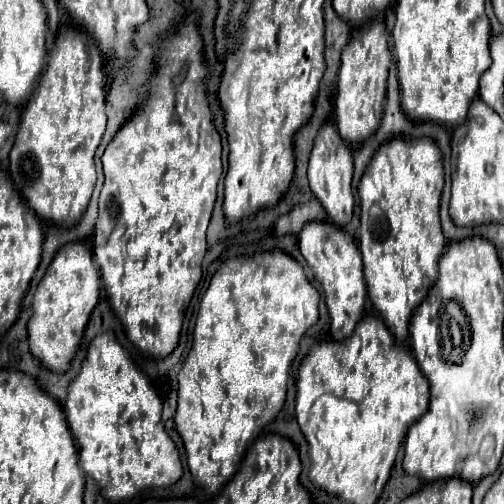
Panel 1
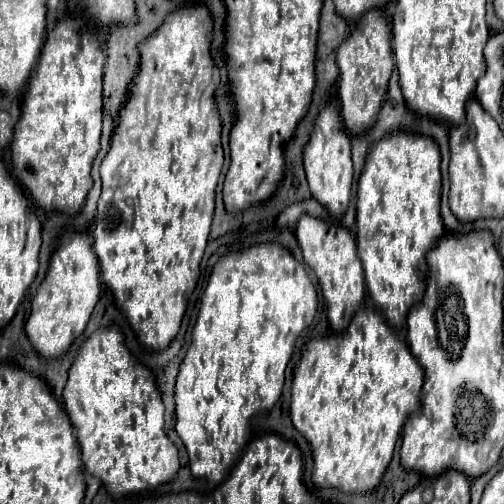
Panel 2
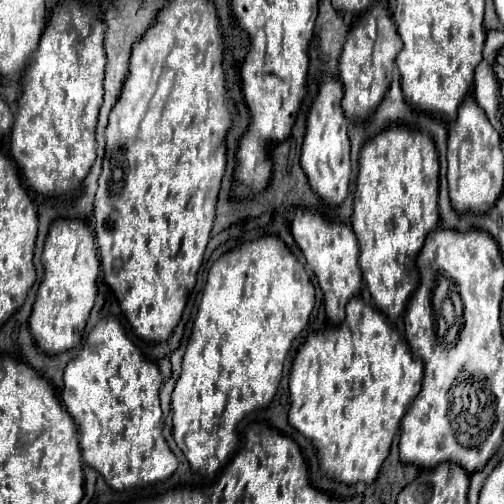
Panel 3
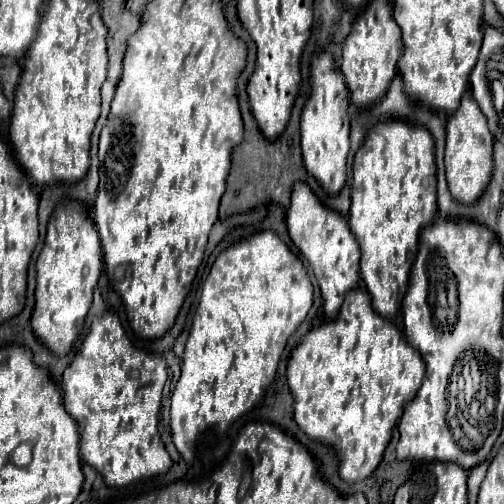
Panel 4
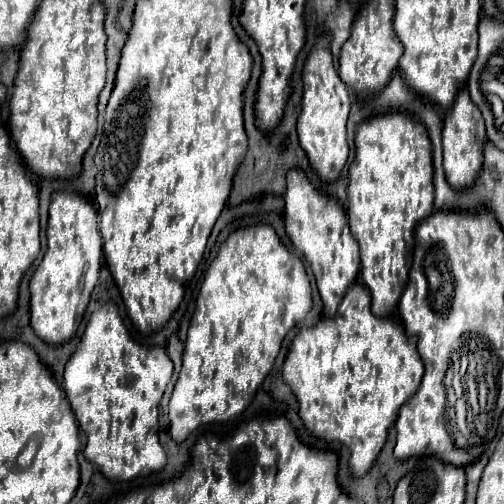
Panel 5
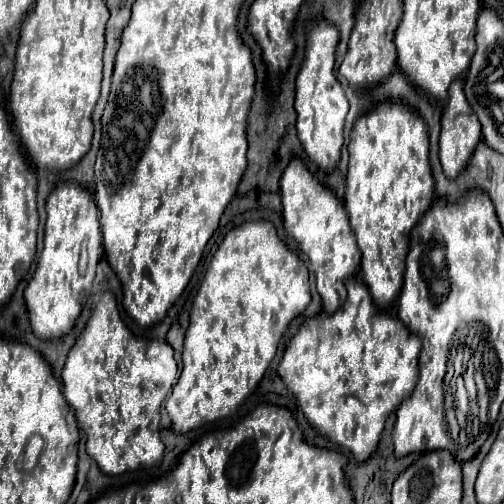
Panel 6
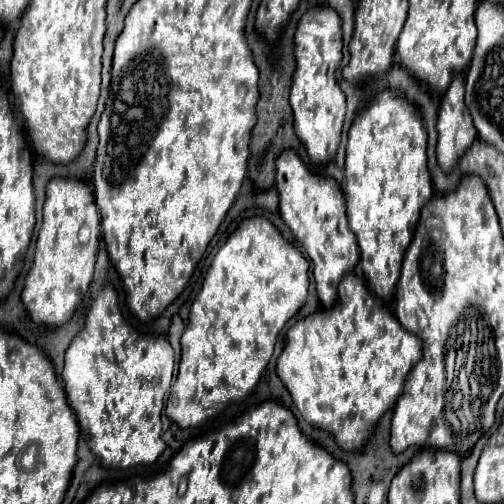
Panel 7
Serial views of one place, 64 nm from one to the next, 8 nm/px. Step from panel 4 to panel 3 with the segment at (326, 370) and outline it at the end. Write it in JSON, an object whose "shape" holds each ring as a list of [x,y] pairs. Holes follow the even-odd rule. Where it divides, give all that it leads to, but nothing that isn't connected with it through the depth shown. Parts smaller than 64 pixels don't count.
{"shape":[[[352,298],[346,306],[346,320],[338,326],[338,328],[330,328],[330,330],[324,330],[322,334],[316,334],[314,338],[310,338],[304,348],[296,354],[294,358],[294,364],[292,364],[292,372],[290,372],[290,398],[292,398],[292,406],[290,406],[290,424],[300,432],[304,434],[308,440],[314,442],[316,450],[318,450],[318,460],[320,460],[320,472],[322,476],[330,478],[332,482],[340,482],[340,484],[356,484],[356,482],[374,482],[384,460],[388,458],[390,454],[390,446],[392,446],[392,440],[400,428],[400,420],[404,418],[404,414],[408,412],[410,404],[414,402],[414,398],[418,396],[420,388],[422,388],[422,376],[424,376],[424,364],[422,360],[414,358],[410,348],[402,342],[402,338],[398,336],[398,332],[394,332],[384,316],[368,302],[364,302],[362,298]]]}

